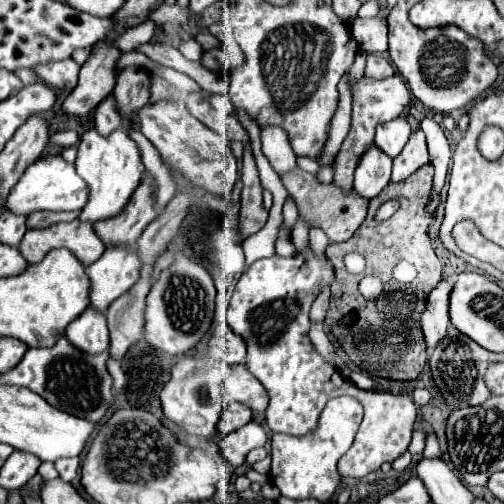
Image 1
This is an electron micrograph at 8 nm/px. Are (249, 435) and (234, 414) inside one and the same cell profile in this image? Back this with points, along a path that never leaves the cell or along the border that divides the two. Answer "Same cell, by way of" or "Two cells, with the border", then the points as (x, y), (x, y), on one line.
Two cells, with the border (220, 437), (230, 435), (232, 432), (235, 431), (239, 431), (241, 427), (247, 425), (247, 423), (250, 423), (256, 417)

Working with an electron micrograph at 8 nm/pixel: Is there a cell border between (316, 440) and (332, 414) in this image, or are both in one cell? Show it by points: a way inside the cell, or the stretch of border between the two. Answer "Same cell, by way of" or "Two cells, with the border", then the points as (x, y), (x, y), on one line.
Same cell, by way of (324, 428)

